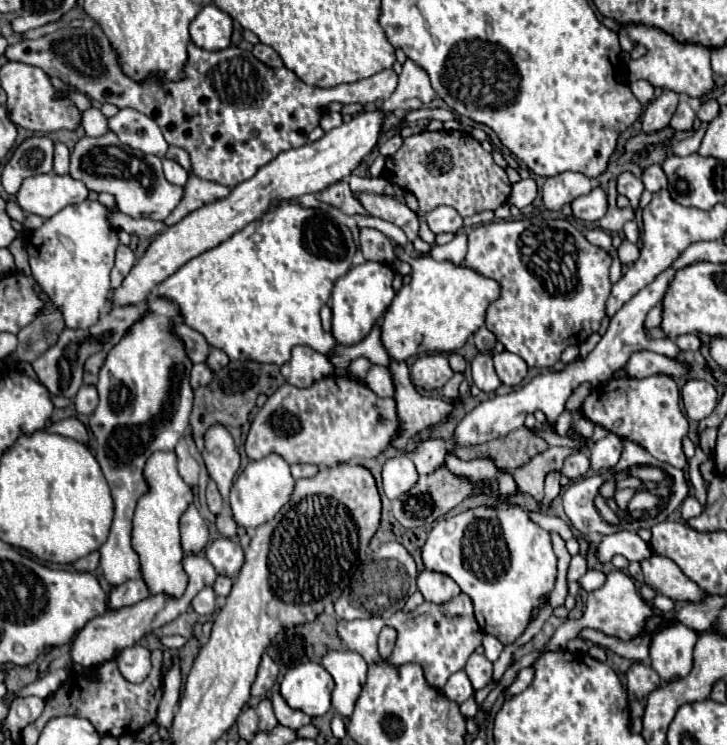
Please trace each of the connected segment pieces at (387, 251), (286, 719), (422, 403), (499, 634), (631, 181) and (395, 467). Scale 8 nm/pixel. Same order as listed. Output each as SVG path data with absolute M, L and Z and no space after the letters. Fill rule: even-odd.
M359 229L359 249L367 261L393 263L395 253L391 241L377 229Z
M273 693L271 695L271 701L273 701L273 709L275 709L275 717L281 725L289 727L289 729L299 729L307 723L311 723L311 717L307 717L303 711L295 711L291 709L285 699L281 697L281 693Z
M391 361L389 371L395 379L395 403L399 419L399 429L391 445L395 449L405 449L411 437L447 419L453 413L455 405L451 401L427 397L415 391L415 385L411 383L411 377L407 373L409 369L405 363Z
M517 503L505 509L487 505L467 509L437 521L421 551L425 569L449 575L461 591L471 597L481 631L497 637L503 645L513 643L527 629L531 609L545 603L557 577L557 557L551 547L551 535L531 521L529 513L531 509ZM495 525L499 525L501 537L507 543L509 563L499 559L497 537L493 533Z
M621 173L617 177L617 191L619 191L619 195L625 195L629 199L633 211L639 209L639 197L641 197L643 189L645 187L643 187L641 179L635 177L633 173Z
M407 455L393 457L383 465L383 491L389 499L397 499L417 483L417 471Z

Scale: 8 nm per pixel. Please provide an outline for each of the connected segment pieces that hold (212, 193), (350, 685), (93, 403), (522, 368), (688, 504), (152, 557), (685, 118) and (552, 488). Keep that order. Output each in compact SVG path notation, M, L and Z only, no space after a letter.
M189 175L189 181L185 183L185 195L183 195L181 203L173 209L173 213L165 219L165 225L175 225L191 211L201 209L217 199L225 199L229 193L231 193L231 189L225 185L199 179L197 175Z
M341 649L341 651L329 651L323 657L321 665L331 673L335 681L335 689L331 697L333 709L339 715L349 717L353 713L353 705L359 697L361 685L365 683L365 677L367 677L365 659L355 651Z
M83 385L75 397L75 409L77 413L83 413L83 415L91 415L97 407L97 389L93 385Z
M503 351L503 353L493 355L493 361L495 361L495 371L503 385L515 387L527 377L527 365L519 355Z
M691 495L691 497L687 497L685 501L683 501L683 519L687 521L687 519L693 519L693 517L697 517L697 515L701 515L701 511L703 511L703 507L699 507L699 501Z
M155 451L145 465L145 481L149 483L149 491L137 501L137 509L135 509L135 519L133 519L133 549L139 555L141 561L141 573L149 585L149 591L155 593L169 593L173 597L181 597L185 587L187 587L187 575L181 567L181 559L183 559L183 549L179 543L179 517L183 515L183 511L189 507L189 503L193 501L193 491L191 487L179 477L177 473L177 457L173 451L165 453L165 451Z
M681 99L669 125L673 129L689 129L693 125L693 121L695 121L695 111L689 107L689 103L685 99Z
M555 469L555 471L547 473L547 479L545 479L545 497L543 497L545 503L549 503L551 499L555 499L559 495L559 491L561 491L559 479L561 479L561 471Z

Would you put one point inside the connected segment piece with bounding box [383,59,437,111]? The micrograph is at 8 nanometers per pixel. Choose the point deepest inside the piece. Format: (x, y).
(414, 90)

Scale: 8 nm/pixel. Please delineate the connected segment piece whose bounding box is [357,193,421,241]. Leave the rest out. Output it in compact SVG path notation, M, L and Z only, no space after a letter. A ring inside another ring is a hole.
M357 193L359 201L367 209L369 215L385 219L401 227L409 241L415 241L419 235L419 223L421 223L421 211L409 209L405 203L389 197L389 195L375 195L375 193Z

